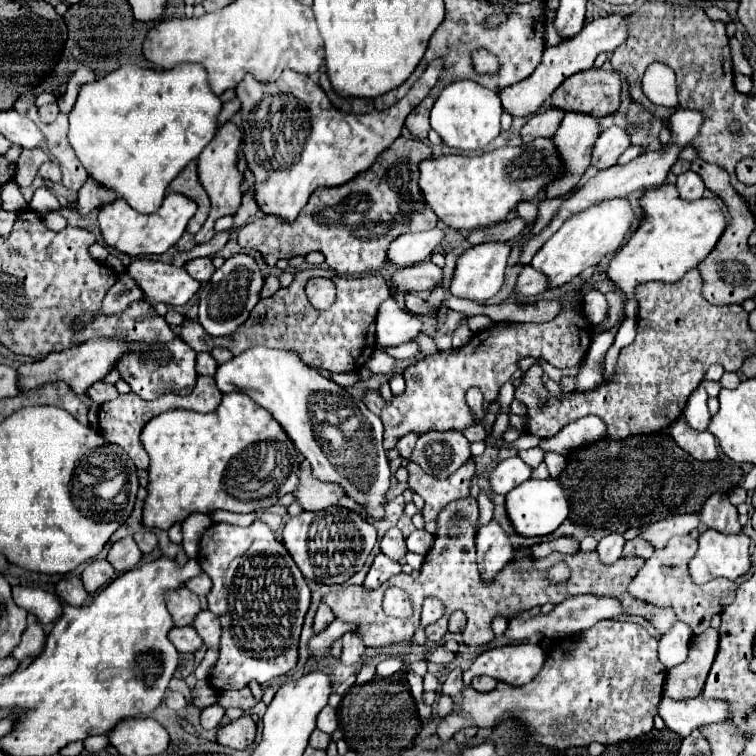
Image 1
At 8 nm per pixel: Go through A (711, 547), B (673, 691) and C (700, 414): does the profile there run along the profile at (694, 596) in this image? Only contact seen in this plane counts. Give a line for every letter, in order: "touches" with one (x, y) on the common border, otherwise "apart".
A: touches (708, 580)
B: touches (703, 631)
C: apart

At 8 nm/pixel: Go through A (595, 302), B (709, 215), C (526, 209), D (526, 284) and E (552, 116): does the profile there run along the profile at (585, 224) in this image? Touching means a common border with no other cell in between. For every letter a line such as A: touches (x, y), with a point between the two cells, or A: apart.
A: apart
B: touches (626, 240)
C: apart
D: touches (542, 272)
E: apart

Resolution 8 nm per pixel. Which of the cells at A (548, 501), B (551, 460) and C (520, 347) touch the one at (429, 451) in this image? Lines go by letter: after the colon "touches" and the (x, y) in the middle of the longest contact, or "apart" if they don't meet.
A: apart
B: apart
C: touches (441, 431)

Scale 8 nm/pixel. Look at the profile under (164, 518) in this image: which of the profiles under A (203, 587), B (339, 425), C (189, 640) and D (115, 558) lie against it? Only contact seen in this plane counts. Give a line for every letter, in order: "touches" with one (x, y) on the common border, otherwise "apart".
A: apart
B: touches (273, 418)
C: apart
D: apart

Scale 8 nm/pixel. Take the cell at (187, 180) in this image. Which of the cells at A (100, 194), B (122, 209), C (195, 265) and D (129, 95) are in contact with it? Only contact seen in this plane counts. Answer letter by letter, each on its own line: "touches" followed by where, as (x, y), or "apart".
A: apart
B: touches (189, 198)
C: apart
D: touches (179, 173)

